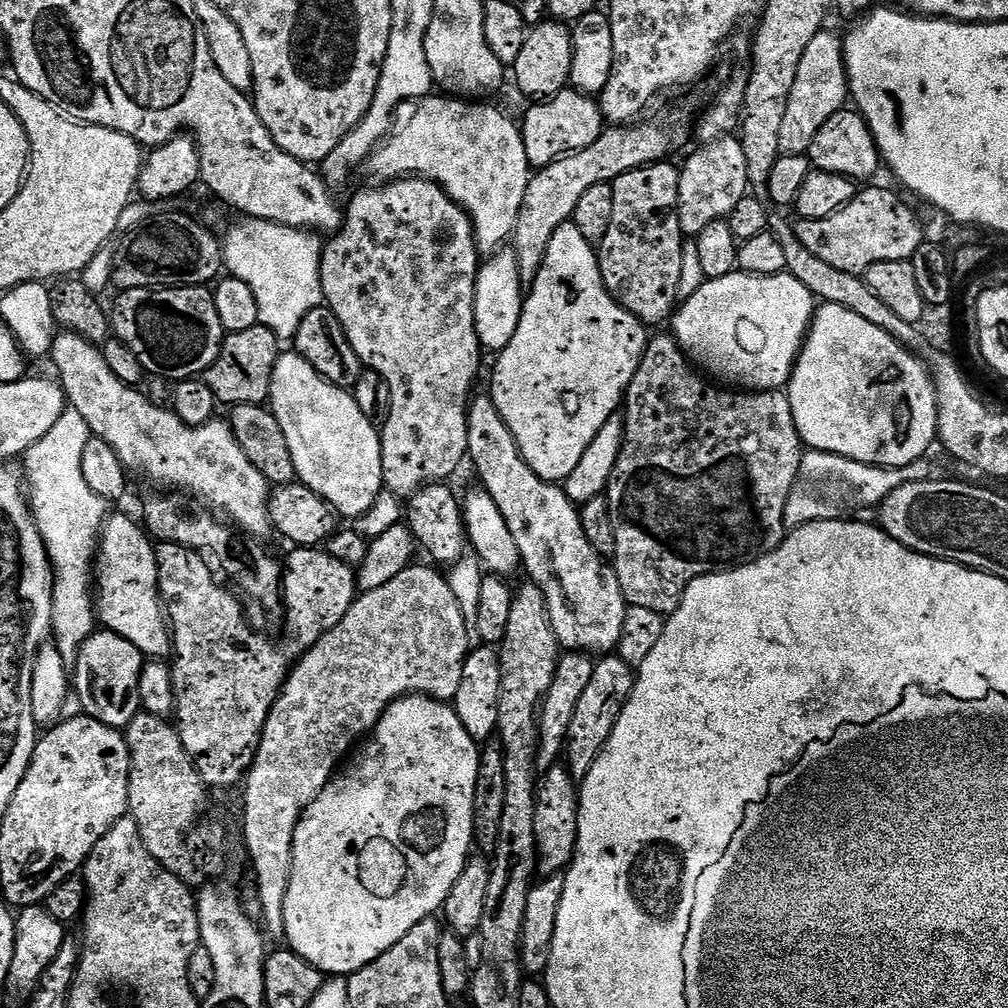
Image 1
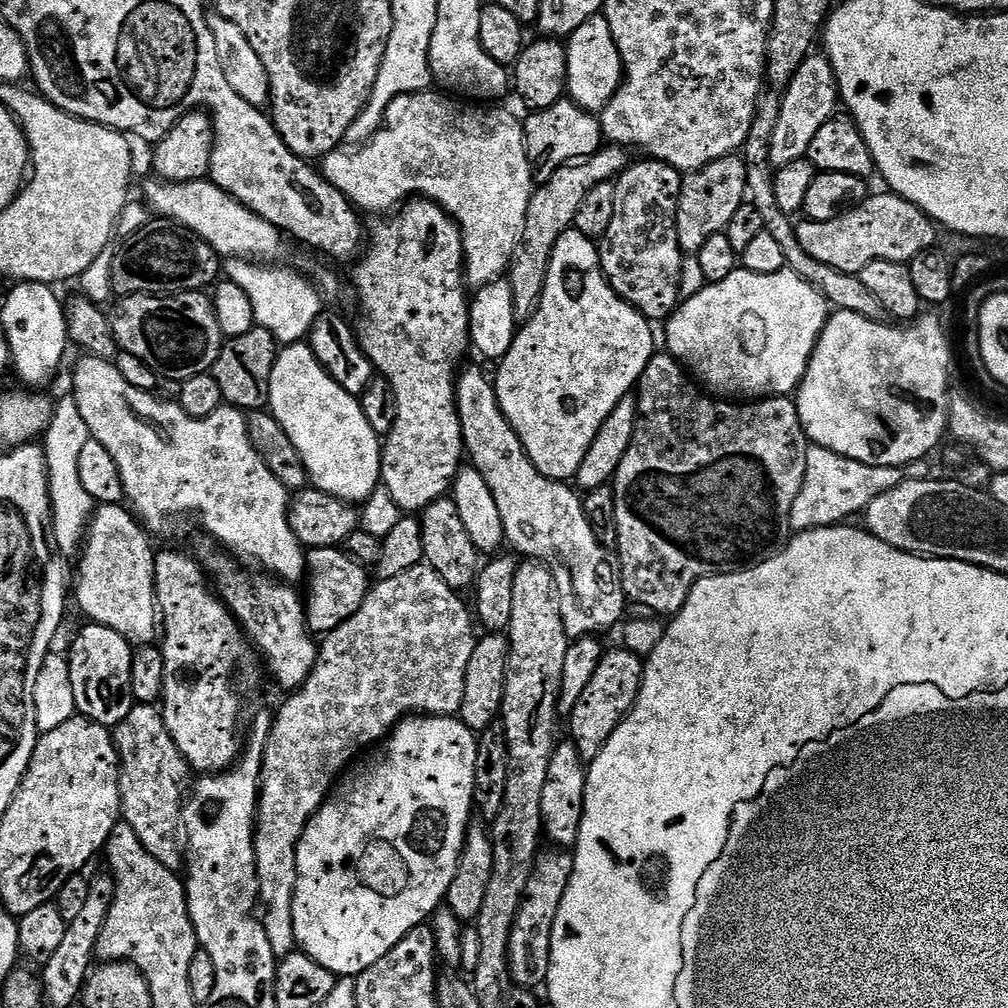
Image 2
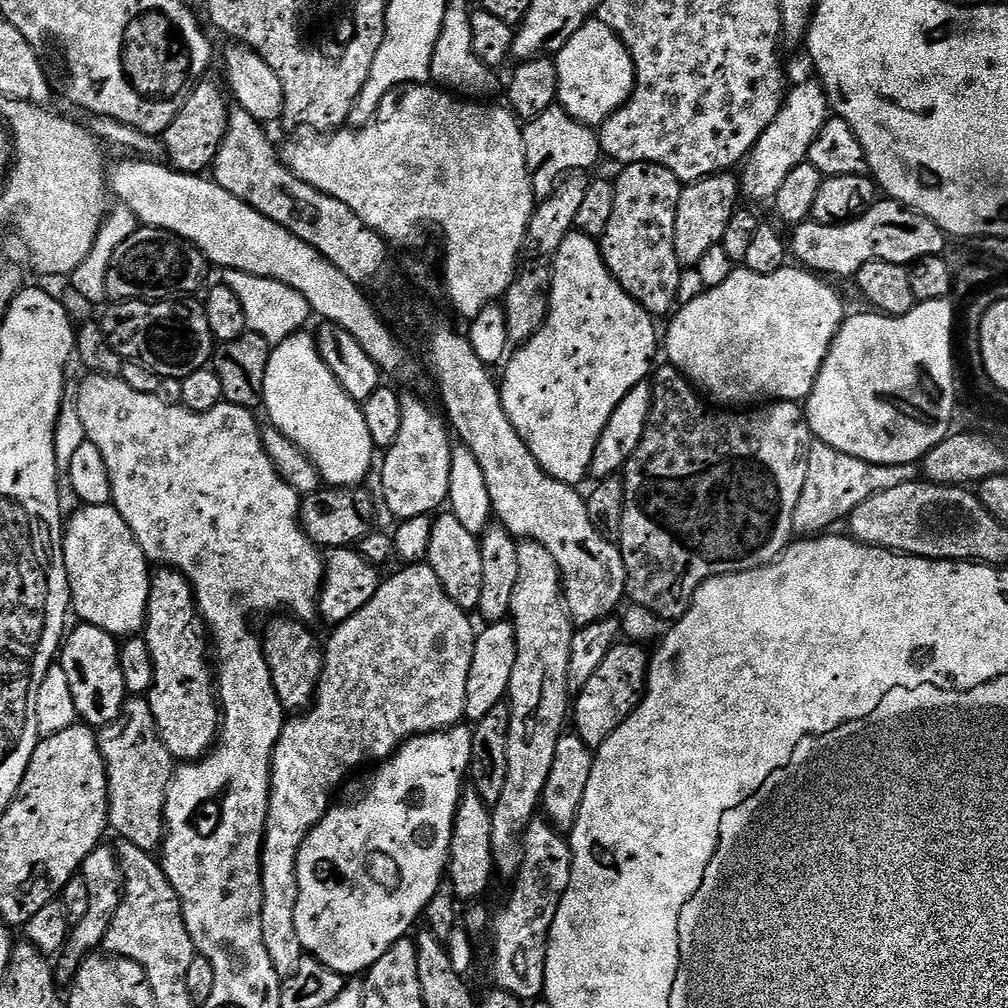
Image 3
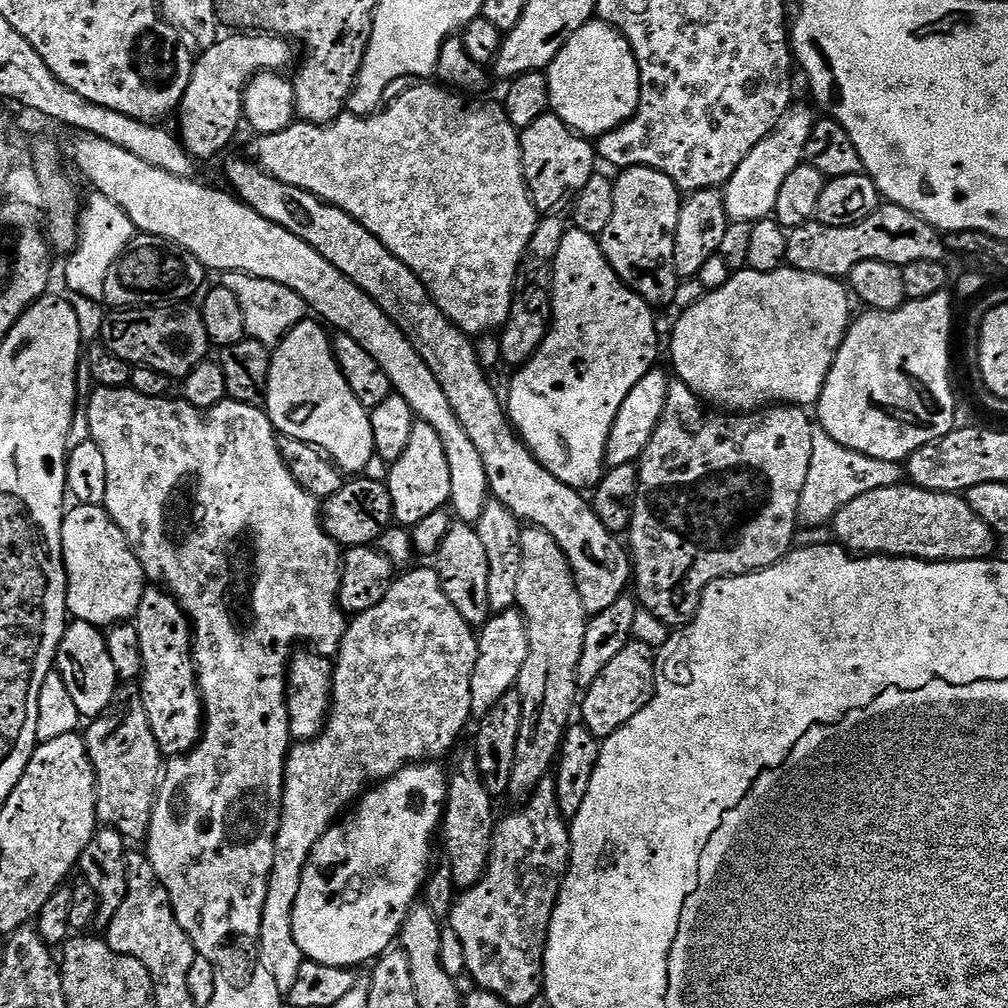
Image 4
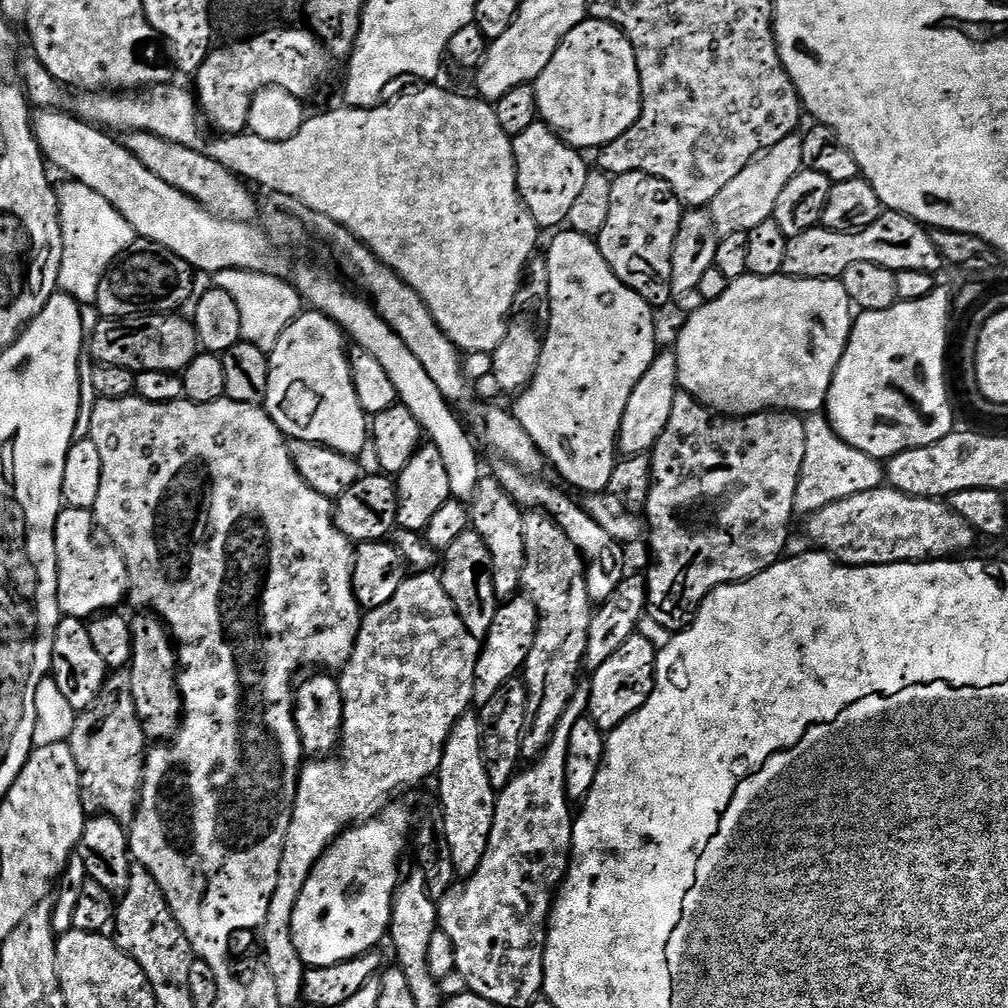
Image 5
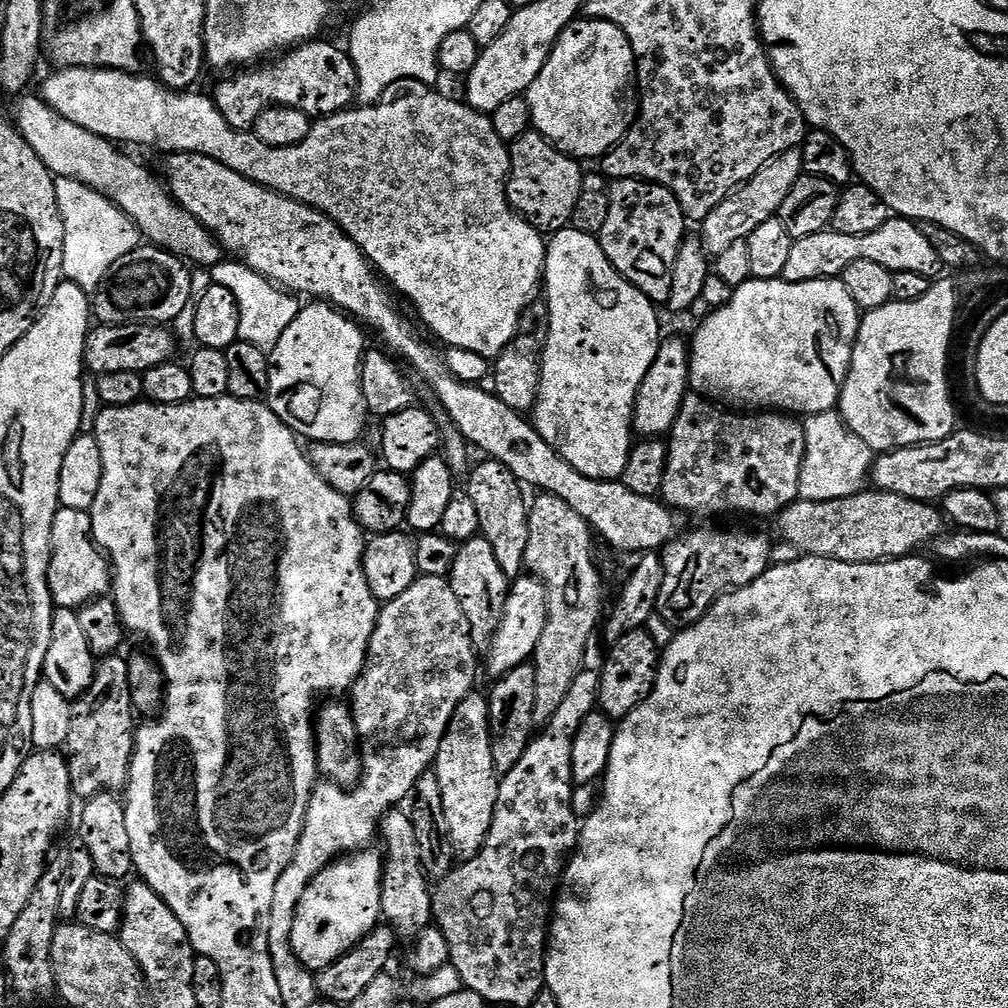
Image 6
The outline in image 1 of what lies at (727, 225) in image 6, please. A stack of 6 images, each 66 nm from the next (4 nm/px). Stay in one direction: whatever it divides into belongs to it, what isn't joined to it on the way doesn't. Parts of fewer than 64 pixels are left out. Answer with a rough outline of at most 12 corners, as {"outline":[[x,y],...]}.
{"outline":[[814,34],[782,121],[802,156],[849,99],[841,37]]}

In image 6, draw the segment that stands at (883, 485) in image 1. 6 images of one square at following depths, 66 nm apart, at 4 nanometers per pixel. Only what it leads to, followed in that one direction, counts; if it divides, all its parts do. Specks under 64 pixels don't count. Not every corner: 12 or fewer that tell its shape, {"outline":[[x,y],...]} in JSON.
{"outline":[[839,411],[803,421],[799,499],[865,491],[874,453]]}

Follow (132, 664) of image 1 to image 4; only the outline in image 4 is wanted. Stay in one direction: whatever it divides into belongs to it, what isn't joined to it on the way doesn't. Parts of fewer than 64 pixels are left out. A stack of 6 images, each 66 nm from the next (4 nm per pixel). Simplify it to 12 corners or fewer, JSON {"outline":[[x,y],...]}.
{"outline":[[72,620],[56,651],[81,717],[112,707],[118,687],[105,633]]}

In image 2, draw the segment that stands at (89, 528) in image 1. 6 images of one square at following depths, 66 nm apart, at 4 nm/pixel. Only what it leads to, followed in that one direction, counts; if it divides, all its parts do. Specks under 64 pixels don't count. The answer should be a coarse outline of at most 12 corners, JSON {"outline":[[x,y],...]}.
{"outline":[[76,397],[55,405],[42,436],[51,531],[81,547],[94,501],[78,478],[89,438]]}

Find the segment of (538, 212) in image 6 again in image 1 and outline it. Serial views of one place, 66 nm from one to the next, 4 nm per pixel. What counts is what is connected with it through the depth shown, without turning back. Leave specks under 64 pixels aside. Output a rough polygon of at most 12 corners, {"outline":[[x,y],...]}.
{"outline":[[571,86],[520,124],[529,169],[594,146],[599,103]]}

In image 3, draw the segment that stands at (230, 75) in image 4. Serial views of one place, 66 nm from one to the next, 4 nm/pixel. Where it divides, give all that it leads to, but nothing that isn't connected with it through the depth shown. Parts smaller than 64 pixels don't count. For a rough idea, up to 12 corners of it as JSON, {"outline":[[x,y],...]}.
{"outline":[[201,82],[162,134],[177,172],[207,173],[228,133],[225,89]]}

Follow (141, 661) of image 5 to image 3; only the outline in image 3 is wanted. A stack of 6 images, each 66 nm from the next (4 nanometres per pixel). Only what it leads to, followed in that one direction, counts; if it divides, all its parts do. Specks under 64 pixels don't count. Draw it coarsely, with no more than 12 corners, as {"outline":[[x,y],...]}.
{"outline":[[175,568],[152,572],[147,694],[176,762],[220,734],[210,640]]}

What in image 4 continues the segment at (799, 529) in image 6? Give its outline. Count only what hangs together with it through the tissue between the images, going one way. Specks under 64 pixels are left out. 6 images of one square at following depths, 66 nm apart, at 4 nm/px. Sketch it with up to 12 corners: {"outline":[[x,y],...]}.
{"outline":[[870,490],[830,521],[860,556],[986,560],[997,537],[955,492]]}

